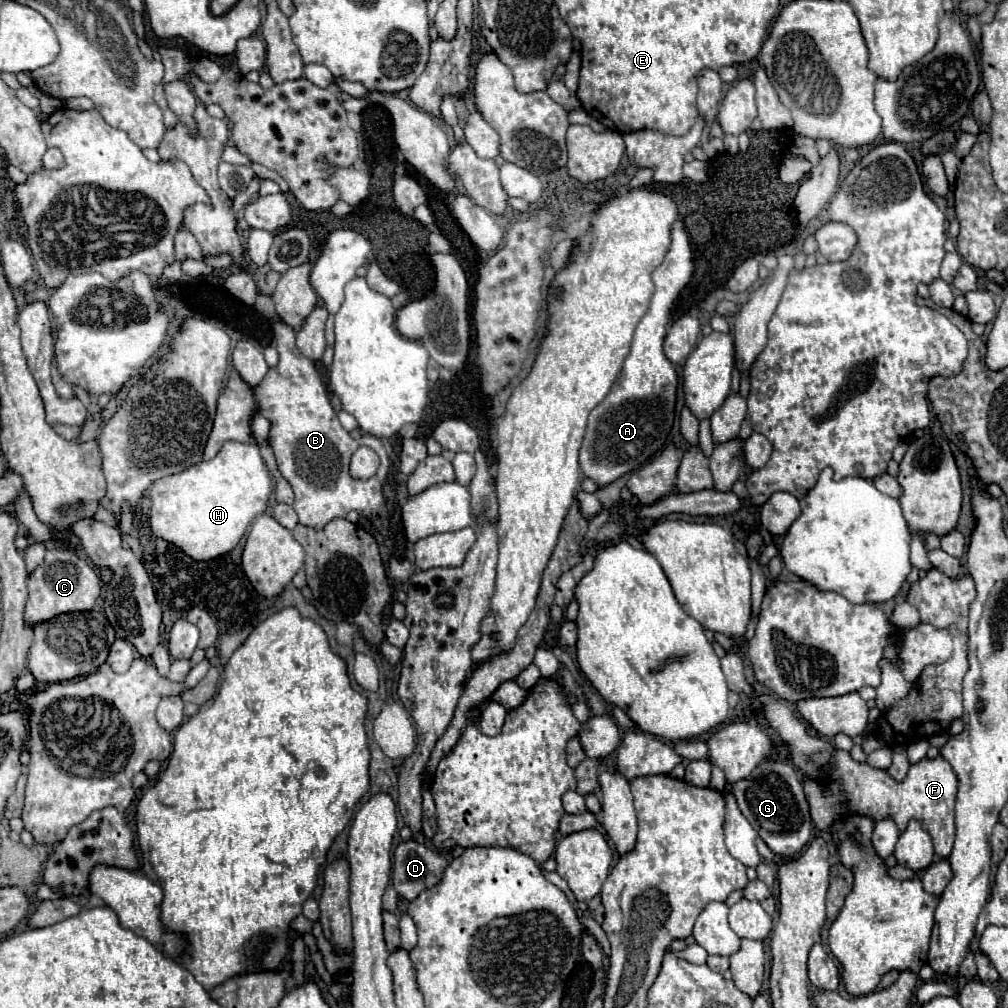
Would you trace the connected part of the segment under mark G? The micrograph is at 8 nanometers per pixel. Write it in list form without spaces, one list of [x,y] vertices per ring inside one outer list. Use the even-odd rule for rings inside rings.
[[[763,762],[761,766],[757,766],[757,770],[753,770],[753,774],[749,774],[749,778],[737,782],[733,794],[747,822],[757,830],[757,834],[775,854],[783,858],[793,858],[805,850],[805,846],[811,840],[813,824],[809,816],[809,804],[803,794],[801,776],[797,774],[791,762]]]

